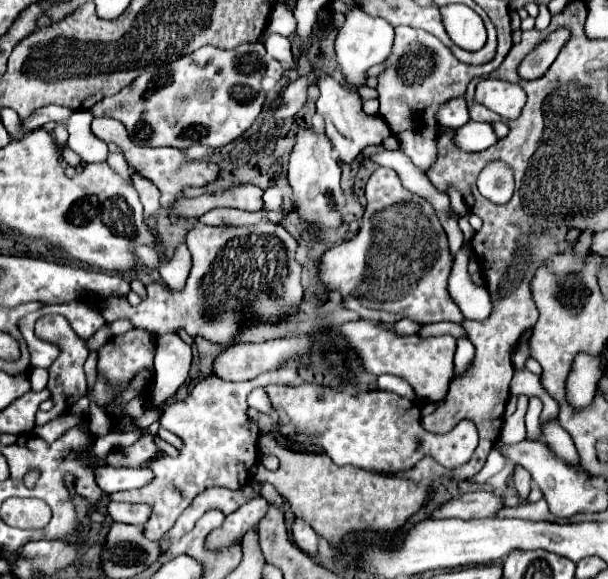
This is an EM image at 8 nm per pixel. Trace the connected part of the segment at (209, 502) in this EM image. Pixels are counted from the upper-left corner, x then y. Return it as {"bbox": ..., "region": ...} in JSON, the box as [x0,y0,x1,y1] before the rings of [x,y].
{"bbox":[160,483,260,543],"region":[[[258,483],[248,485],[248,491],[230,491],[224,487],[208,487],[204,489],[194,501],[192,505],[176,519],[174,527],[164,533],[164,537],[160,539],[160,543],[172,543],[176,539],[180,539],[182,535],[186,535],[194,523],[210,509],[218,509],[224,515],[230,515],[232,511],[236,511],[236,507],[240,507],[240,503],[244,503],[244,499],[248,499],[248,495],[260,495],[260,487]]]}

